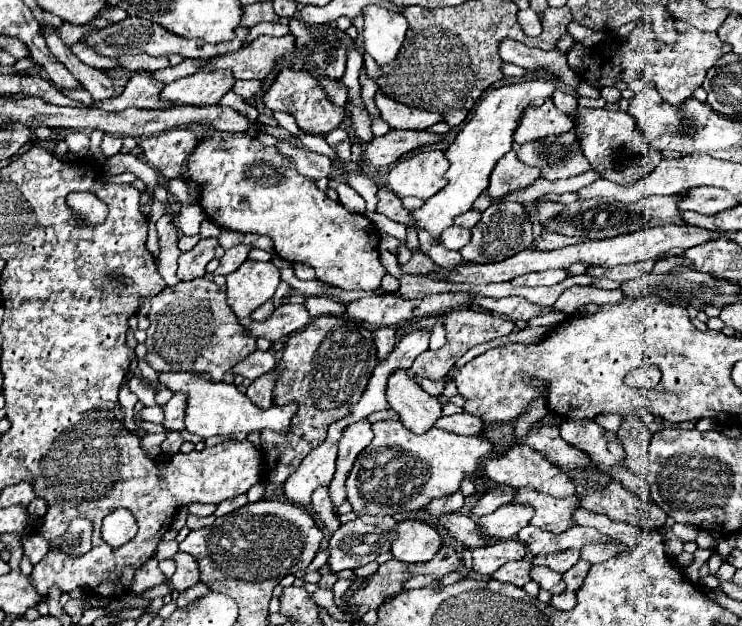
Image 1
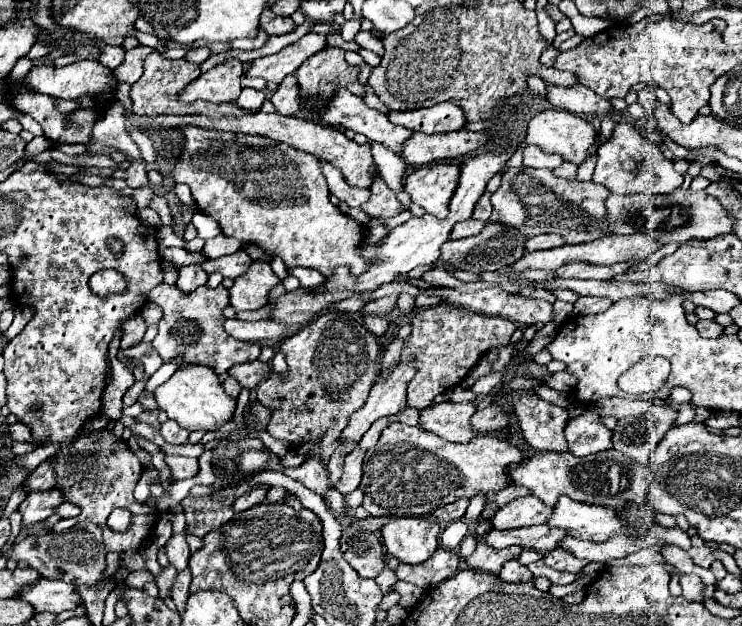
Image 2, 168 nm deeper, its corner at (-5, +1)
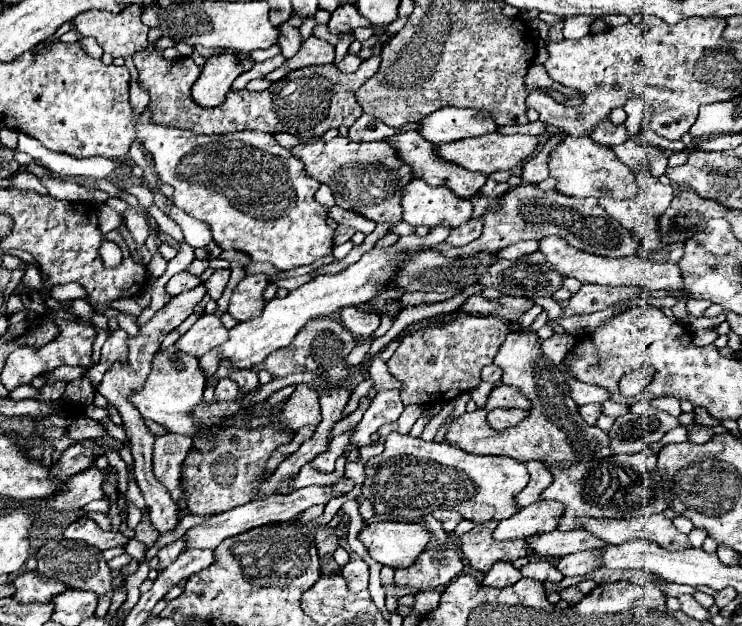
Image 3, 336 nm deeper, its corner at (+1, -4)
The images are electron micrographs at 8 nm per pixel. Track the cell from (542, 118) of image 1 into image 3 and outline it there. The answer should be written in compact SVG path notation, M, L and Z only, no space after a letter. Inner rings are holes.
M588 136L564 138L564 142L554 150L550 158L550 176L556 178L556 192L572 198L600 198L604 192L610 198L624 200L640 194L640 186L636 184L634 172L628 166L624 166L610 148L600 148Z

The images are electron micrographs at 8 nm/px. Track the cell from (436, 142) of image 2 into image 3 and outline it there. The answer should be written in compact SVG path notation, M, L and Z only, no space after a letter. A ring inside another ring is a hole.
M488 134L488 136L476 136L476 138L468 138L468 140L458 140L456 144L440 144L438 152L446 158L452 160L454 164L462 164L462 168L472 170L472 172L480 172L490 176L492 172L498 170L512 170L518 164L522 164L524 160L528 160L534 150L538 146L538 138L536 136L522 136L522 134L514 134L514 136L504 136L504 134Z

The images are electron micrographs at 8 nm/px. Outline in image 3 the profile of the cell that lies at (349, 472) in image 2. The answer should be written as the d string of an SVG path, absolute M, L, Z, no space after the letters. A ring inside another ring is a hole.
M346 478L344 482L338 482L334 486L308 486L308 488L300 488L300 490L294 490L292 494L288 496L280 496L280 494L272 494L268 498L260 498L260 500L254 500L254 502L248 502L244 506L238 506L238 508L232 508L228 512L222 512L222 514L216 514L212 516L210 520L206 520L204 524L198 524L198 526L192 526L186 534L184 534L184 540L186 540L186 546L184 550L190 550L190 548L218 548L218 544L224 540L224 538L232 538L232 536L238 536L246 530L252 530L252 528L258 528L258 526L266 526L266 524L278 524L278 522L286 522L286 520L292 520L296 514L304 512L306 508L314 506L314 504L326 504L332 496L338 496L338 494L346 494L354 488L354 480Z

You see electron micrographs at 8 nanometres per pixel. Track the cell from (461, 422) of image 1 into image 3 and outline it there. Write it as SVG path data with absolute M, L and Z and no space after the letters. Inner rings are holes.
M500 408L500 410L488 412L488 424L490 424L494 430L504 430L504 428L516 426L516 424L522 422L528 414L530 414L530 410L516 410L516 408L504 410L504 408Z

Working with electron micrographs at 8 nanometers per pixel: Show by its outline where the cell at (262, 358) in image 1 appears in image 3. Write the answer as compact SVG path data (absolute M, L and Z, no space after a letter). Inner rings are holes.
M224 378L224 380L220 380L220 382L216 384L214 396L216 396L216 400L232 400L232 398L240 396L240 388L238 388L238 384L236 384L234 380Z

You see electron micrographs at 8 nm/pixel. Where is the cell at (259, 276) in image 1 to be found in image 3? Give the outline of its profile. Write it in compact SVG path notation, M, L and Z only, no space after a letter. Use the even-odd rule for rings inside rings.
M264 274L246 276L232 292L228 314L238 322L260 316L264 310L262 294L266 286L268 286L268 278Z

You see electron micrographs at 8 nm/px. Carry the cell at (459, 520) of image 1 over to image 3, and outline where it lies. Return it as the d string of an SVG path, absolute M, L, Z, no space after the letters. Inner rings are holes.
M572 530L572 532L548 532L544 536L532 536L532 540L528 540L528 544L532 544L532 550L536 556L540 558L560 558L560 556L568 556L574 552L582 552L582 550L600 550L606 548L608 544L596 536L592 536L586 530Z

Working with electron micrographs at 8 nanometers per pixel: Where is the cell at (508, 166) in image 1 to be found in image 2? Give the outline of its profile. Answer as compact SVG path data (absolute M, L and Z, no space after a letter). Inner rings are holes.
M506 167L502 175L500 189L492 195L494 211L490 221L502 221L506 225L518 227L526 237L542 233L558 233L566 243L586 243L606 235L606 207L604 201L610 191L604 185L580 183L556 177L550 169L530 169L530 167Z

